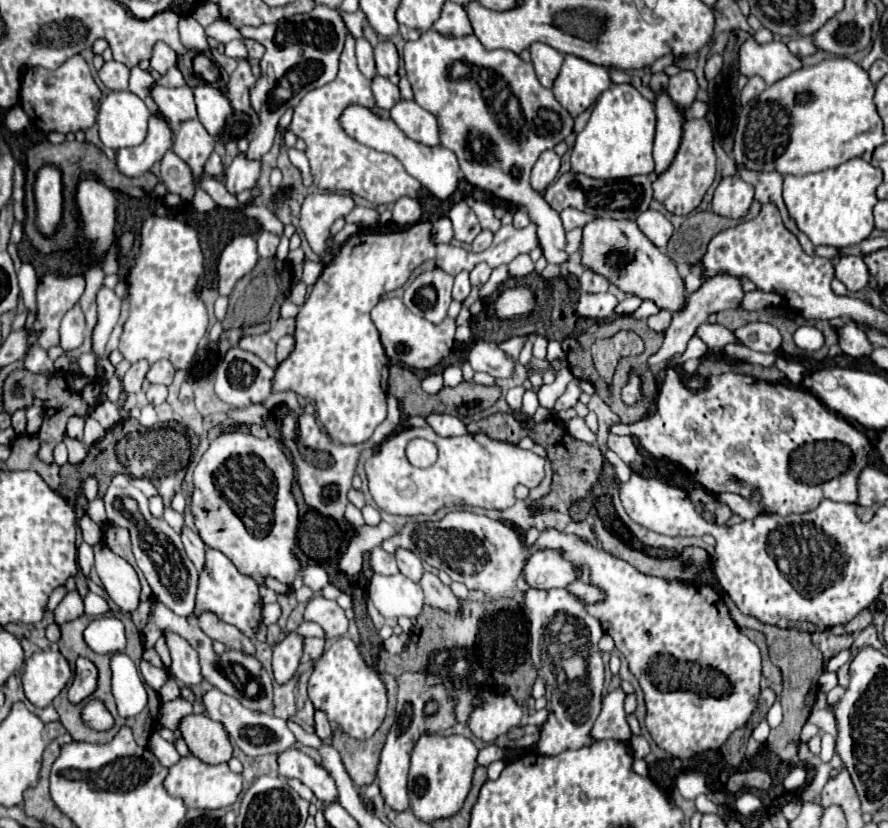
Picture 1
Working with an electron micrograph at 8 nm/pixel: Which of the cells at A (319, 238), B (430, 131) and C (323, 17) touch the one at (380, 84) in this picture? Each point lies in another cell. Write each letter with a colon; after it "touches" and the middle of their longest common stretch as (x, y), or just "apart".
A: apart
B: touches (393, 104)
C: apart

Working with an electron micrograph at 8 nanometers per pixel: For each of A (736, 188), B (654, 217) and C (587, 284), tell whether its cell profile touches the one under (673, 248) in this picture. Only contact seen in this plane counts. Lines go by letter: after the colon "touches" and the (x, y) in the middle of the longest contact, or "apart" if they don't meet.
A: touches (723, 216)
B: touches (669, 239)
C: apart

